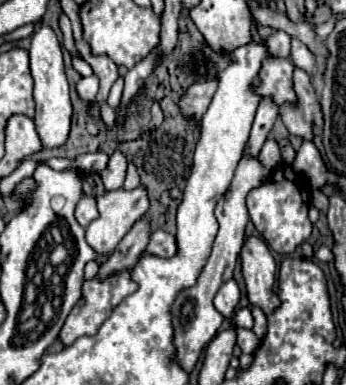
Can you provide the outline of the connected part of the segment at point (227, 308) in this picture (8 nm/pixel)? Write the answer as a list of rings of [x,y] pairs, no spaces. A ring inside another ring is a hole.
[[[228,279],[216,293],[216,299],[214,299],[214,305],[216,309],[224,315],[224,319],[232,319],[234,317],[234,309],[238,305],[238,299],[240,299],[240,287],[234,279]]]

